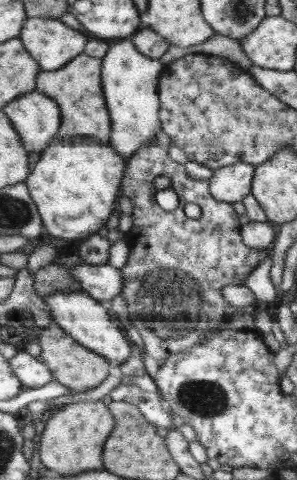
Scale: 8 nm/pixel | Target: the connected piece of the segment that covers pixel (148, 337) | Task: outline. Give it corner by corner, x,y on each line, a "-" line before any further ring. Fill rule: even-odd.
146,145
144,148
141,148
129,157
127,159
125,177
123,177
122,181
122,191
124,195
131,199
134,207
132,215
130,215
132,218
132,226
130,227
130,231
125,233
125,240
130,244
129,259
127,259
127,263
120,269
120,272
123,274
122,296
127,304
128,314
130,317
130,328
132,328
133,334
139,341
141,348
145,351
145,355
153,357
153,359
157,359
157,363
160,365
163,364
164,361
172,354
179,353
179,351
181,351
181,347
187,347
187,349
189,349
189,347
203,343
207,341
207,339
210,339
207,335
211,335
211,333
215,334
215,331
219,330
219,323
223,321
223,315
225,315
225,301
223,301
223,297
221,297
221,287
243,284
247,277
249,277
249,274
257,266
259,266
261,261
272,256
273,249
269,247
267,249
253,249
252,247
247,247
241,239
241,223
239,223
239,217
237,217
237,213
233,211
231,204
223,203
223,201
217,201
217,198
214,198
211,194
208,180
194,179
189,176
185,170
184,164
173,161
167,149
163,149
159,146
-
162,175
170,177
170,180
172,181
172,189
178,195
179,206
173,211
163,210
155,201
156,189
153,182
156,177
161,177
-
187,203
196,203
199,207
201,207
202,214
199,218
189,218
185,212
183,212
183,208
187,205
-
173,327
175,327
177,335
185,335
187,331
193,331
193,329
195,329
195,331
199,329
199,333
201,333
201,335
199,335
199,337
169,337
169,331
173,331

